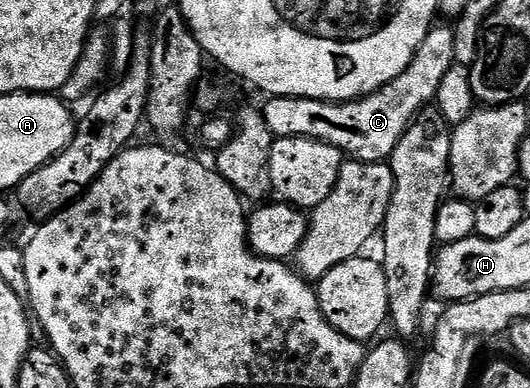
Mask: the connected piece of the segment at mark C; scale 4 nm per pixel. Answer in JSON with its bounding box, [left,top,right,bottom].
[261,25,456,163]

